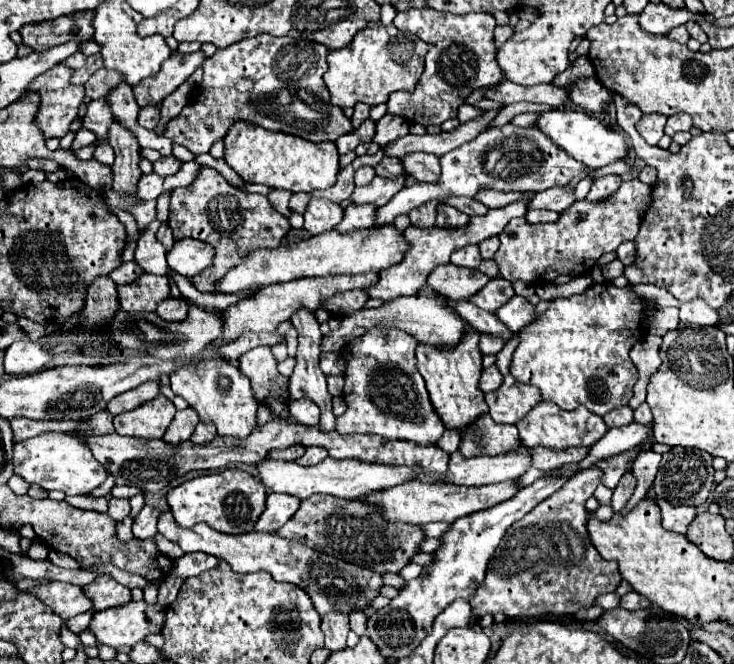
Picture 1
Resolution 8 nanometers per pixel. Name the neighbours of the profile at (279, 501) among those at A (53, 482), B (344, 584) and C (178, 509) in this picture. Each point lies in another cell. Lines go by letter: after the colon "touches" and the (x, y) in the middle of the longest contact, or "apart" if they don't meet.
A: apart
B: touches (265, 531)
C: touches (261, 512)

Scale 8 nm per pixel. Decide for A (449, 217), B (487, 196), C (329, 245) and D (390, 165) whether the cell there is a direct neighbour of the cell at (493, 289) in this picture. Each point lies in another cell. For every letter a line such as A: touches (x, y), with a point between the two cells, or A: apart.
A: apart
B: apart
C: apart
D: apart

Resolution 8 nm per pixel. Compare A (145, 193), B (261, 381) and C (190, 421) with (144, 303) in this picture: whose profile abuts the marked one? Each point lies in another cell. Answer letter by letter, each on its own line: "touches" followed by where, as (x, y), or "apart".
A: apart
B: apart
C: apart

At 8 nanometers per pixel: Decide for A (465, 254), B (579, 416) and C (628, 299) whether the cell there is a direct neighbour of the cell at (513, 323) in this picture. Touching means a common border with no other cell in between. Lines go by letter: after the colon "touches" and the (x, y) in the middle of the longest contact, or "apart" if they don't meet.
A: apart
B: apart
C: touches (526, 325)

